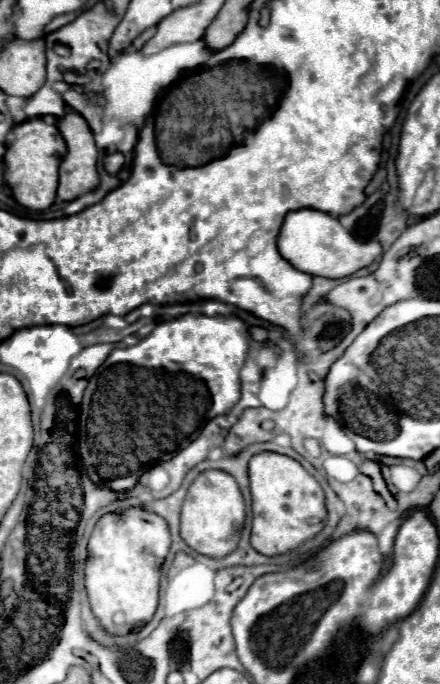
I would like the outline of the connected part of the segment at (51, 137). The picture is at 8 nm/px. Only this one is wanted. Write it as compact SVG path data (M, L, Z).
M28 119L16 125L16 139L4 155L4 179L12 187L16 201L28 209L48 209L56 199L60 157L66 153L66 143L56 125L48 125L42 119Z

